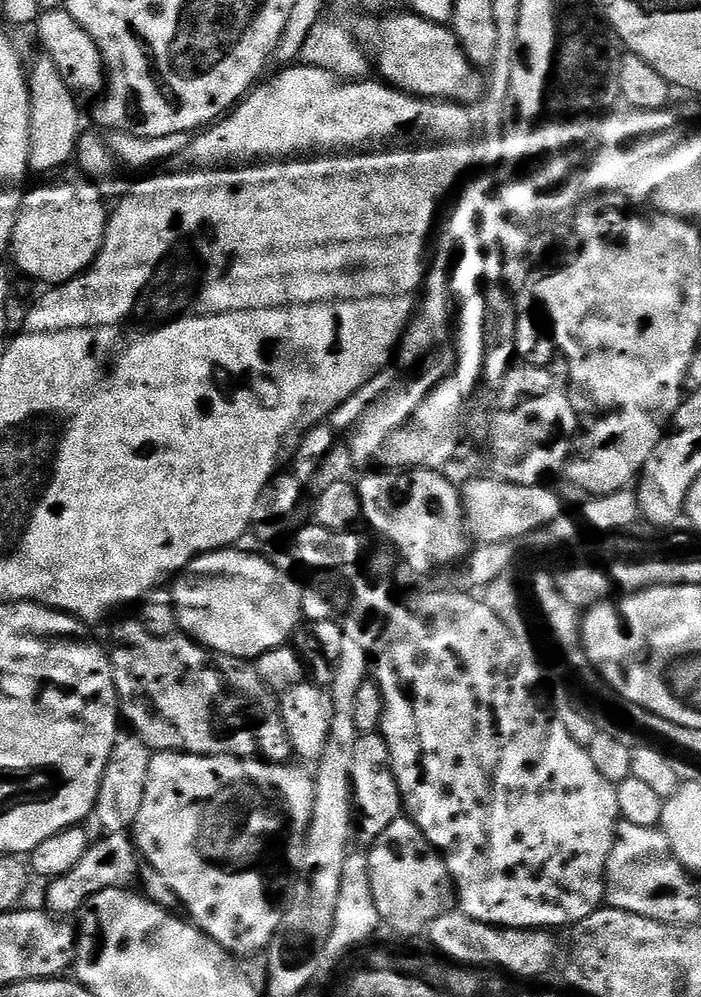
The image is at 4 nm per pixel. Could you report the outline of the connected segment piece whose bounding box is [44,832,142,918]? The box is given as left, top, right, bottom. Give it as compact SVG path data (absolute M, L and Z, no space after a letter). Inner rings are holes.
M109 832L99 840L89 843L86 854L70 870L57 880L47 881L48 889L44 892L47 911L61 918L72 918L79 913L87 900L99 891L109 888L127 889L137 883L142 857L137 849L135 839L128 832ZM133 883L133 884L132 884Z

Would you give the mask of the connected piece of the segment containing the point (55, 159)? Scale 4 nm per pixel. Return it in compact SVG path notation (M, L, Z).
M40 54L27 73L28 93L30 94L30 154L29 173L56 172L68 163L73 163L77 155L82 129L80 129L80 108L76 105L77 93L66 86L58 66L47 54Z

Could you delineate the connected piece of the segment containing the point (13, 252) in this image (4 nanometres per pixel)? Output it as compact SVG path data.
M79 178L80 180L68 180L65 184L48 184L45 188L36 188L25 191L24 200L20 204L20 212L16 215L16 225L12 231L12 242L10 245L10 256L16 259L16 264L28 276L33 276L36 280L41 280L42 283L48 284L44 286L55 286L65 284L68 280L73 280L79 276L81 272L87 272L90 265L96 260L96 255L100 252L100 247L104 241L104 232L108 228L108 218L110 215L109 209L104 209L104 200L100 197L100 192L95 183L88 178Z

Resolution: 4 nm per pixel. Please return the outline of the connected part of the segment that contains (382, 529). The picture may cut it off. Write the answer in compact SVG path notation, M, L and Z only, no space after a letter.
M417 468L408 480L408 497L400 504L400 476L396 470L368 470L356 489L360 495L360 515L363 523L369 524L384 540L393 544L391 547L416 572L432 572L435 568L448 568L459 565L469 555L470 537L464 522L464 498L459 487L455 488L444 477L443 471L435 468Z

